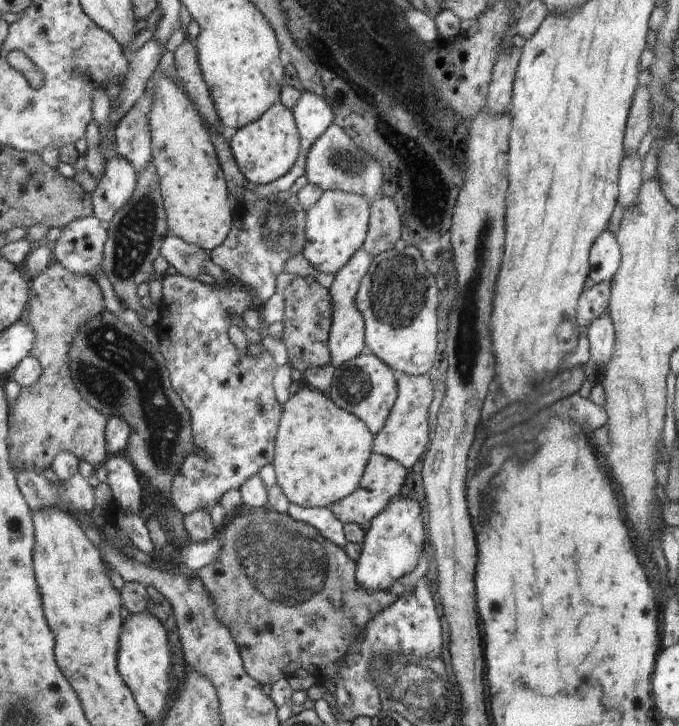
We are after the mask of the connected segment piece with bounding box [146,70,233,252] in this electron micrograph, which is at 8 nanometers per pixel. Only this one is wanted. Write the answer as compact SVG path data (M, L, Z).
M162 72L153 73L147 90L153 94L148 115L151 134L151 162L157 170L168 234L210 252L222 244L232 230L228 190L211 136L190 97Z

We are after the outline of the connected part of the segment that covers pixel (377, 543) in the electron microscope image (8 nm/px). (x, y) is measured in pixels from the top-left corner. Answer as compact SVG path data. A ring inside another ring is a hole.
M400 497L392 500L365 532L362 552L355 574L356 582L369 591L386 591L388 586L406 574L410 574L418 564L418 558L424 549L427 534L422 523L424 506L416 499Z

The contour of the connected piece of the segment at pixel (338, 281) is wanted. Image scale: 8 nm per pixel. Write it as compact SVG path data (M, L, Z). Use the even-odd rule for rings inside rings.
M363 248L358 249L350 260L335 274L334 281L329 290L332 290L331 303L336 306L336 326L332 329L332 366L340 366L347 360L356 358L364 344L364 323L362 313L358 309L358 292L364 275L368 272L373 256Z

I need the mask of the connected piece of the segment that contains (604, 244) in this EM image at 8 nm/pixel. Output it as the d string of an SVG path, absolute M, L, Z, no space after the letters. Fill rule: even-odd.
M606 228L590 252L590 274L596 283L612 281L619 270L622 248L614 233Z

